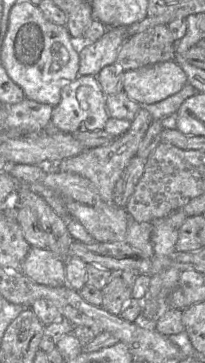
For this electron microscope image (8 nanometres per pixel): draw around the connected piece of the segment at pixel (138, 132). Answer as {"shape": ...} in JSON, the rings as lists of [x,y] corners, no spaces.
{"shape":[[[141,106],[136,117],[131,122],[129,130],[105,146],[85,149],[75,157],[65,158],[53,165],[61,172],[77,174],[90,180],[99,192],[100,197],[109,205],[114,205],[113,194],[117,181],[122,176],[131,159],[136,155],[148,128],[153,122],[151,114],[145,106]]]}

